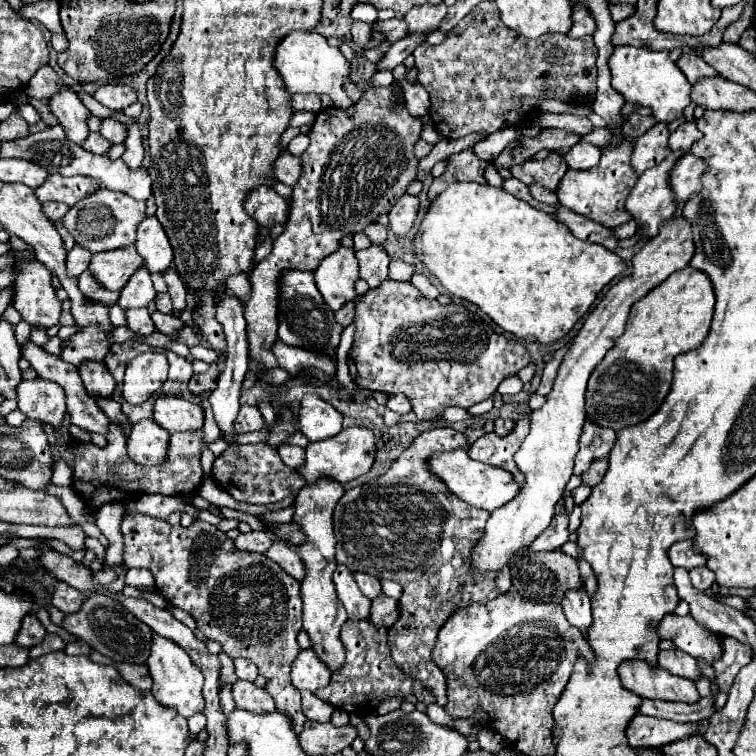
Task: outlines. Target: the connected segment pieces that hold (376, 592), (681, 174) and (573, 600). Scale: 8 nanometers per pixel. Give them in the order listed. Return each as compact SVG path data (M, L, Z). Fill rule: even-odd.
M354 572L354 580L356 580L360 592L362 592L366 598L376 598L376 596L380 596L382 590L380 590L378 578L368 576L368 574L364 574L364 572Z
M690 152L684 154L670 170L670 190L674 194L676 202L686 202L694 192L702 188L700 176L704 172L706 164L698 156L692 156Z
M570 590L566 598L562 600L564 614L568 622L576 628L582 630L584 638L588 638L588 628L592 626L592 608L590 608L590 598L586 590Z

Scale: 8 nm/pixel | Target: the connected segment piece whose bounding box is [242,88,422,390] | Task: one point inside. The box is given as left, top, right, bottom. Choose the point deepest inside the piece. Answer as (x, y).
(360, 160)

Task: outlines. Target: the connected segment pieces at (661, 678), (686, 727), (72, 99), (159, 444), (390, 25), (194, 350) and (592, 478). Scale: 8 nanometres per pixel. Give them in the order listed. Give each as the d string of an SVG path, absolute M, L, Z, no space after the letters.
M624 660L618 674L624 688L642 698L672 702L696 702L700 698L692 680L676 678L670 672L664 672L664 668L650 668L650 664L644 664L644 660Z
M636 714L626 728L626 740L630 746L636 746L636 748L642 748L642 746L660 748L690 734L696 734L694 724L678 724L672 720L652 718L642 714Z
M62 88L60 92L46 98L46 102L50 112L62 124L68 140L82 144L82 140L86 140L88 136L88 126L86 126L88 108L82 104L78 94L72 88Z
M140 420L138 424L132 426L126 440L128 456L136 464L144 466L160 464L166 456L168 438L170 434L164 428L160 428L154 420Z
M392 18L392 20L376 20L372 24L372 28L376 32L382 32L384 38L390 40L392 44L408 34L408 26L404 24L404 20L398 20L398 18Z
M196 345L190 348L190 354L193 356L194 359L203 361L207 364L216 362L220 370L220 374L224 371L224 358L218 353L216 353L214 350L203 347L201 345Z
M600 458L600 460L596 460L584 474L582 474L582 484L586 484L586 486L596 486L600 480L602 480L602 476L604 476L604 472L606 472L606 458Z

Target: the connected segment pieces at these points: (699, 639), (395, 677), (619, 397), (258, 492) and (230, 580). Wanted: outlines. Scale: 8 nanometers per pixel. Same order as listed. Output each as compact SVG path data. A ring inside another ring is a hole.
M668 614L664 620L660 620L660 624L656 624L656 632L660 632L660 638L672 640L676 648L694 658L704 658L706 662L716 660L722 652L718 636L696 624L692 616Z
M346 620L340 632L340 640L346 648L346 662L336 674L332 674L330 684L320 692L316 692L316 696L332 704L334 708L356 716L374 714L378 704L392 696L406 698L414 694L418 702L432 704L434 698L430 690L426 690L420 682L404 676L404 672L390 658L386 646L386 632L388 632L386 626L372 626L368 620Z
M692 266L682 268L680 272L674 272L668 276L664 284L658 284L648 292L648 296L640 298L636 304L632 304L632 314L626 324L626 332L616 340L616 344L608 350L604 360L594 368L588 390L586 390L586 416L594 420L600 426L620 430L632 424L638 424L646 418L650 418L670 392L672 382L672 360L678 354L684 354L692 348L698 348L702 340L706 338L712 322L714 312L714 292L712 292L712 280L704 276L704 272L698 272Z
M244 444L232 446L218 456L212 468L213 479L235 500L248 504L276 504L282 502L288 496L296 496L298 490L304 486L304 480L296 476L296 470L284 466L284 462L278 456L278 450L270 444Z
M126 512L122 536L126 566L150 570L158 594L162 594L170 606L188 612L196 620L196 628L204 632L208 640L220 642L222 652L232 660L248 658L254 662L266 682L274 680L274 688L268 688L268 694L276 700L276 708L292 718L294 730L300 734L306 718L300 708L300 692L296 692L290 682L292 662L300 652L296 642L296 634L302 628L300 582L266 554L240 552L228 536L202 520L194 520L184 528L146 514ZM246 566L250 570L246 570ZM246 578L252 588L250 600L238 594Z

